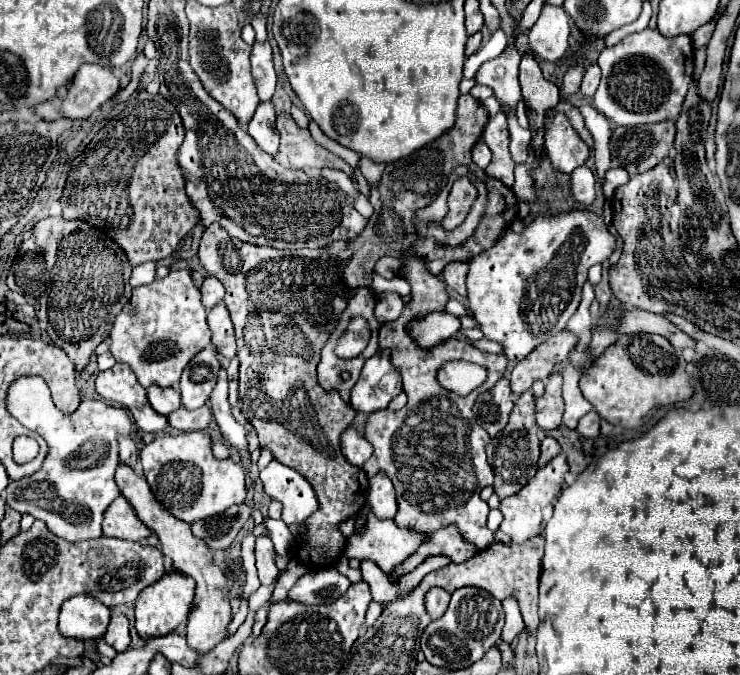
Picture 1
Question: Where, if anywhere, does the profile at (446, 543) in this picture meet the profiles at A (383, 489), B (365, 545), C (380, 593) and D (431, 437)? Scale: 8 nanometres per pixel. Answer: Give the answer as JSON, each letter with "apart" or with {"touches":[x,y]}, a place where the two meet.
{"A":"apart","B":{"touches":[409,555]},"C":{"touches":[425,559]},"D":{"touches":[458,533]}}

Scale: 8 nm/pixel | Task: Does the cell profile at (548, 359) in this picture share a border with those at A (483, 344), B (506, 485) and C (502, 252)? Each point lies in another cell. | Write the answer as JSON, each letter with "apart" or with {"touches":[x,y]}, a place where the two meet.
{"A":"apart","B":{"touches":[523,393]},"C":{"touches":[537,346]}}

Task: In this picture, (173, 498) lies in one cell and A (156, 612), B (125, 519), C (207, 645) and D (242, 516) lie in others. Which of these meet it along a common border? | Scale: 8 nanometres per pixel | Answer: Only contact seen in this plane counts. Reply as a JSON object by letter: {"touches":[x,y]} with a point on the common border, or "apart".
{"A":"apart","B":"apart","C":{"touches":[162,504]},"D":{"touches":[217,513]}}

